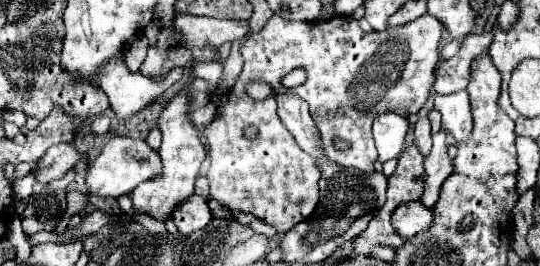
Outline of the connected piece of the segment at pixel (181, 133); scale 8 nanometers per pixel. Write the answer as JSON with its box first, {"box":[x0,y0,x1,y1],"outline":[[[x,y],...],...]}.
{"box":[130,72,204,220],"outline":[[[190,72],[190,80],[186,82],[186,86],[172,100],[168,100],[166,108],[158,116],[158,128],[162,132],[162,146],[158,150],[160,160],[162,160],[162,172],[154,180],[142,182],[140,186],[136,186],[134,192],[130,194],[136,212],[150,214],[150,216],[154,216],[158,220],[170,218],[170,212],[174,210],[174,206],[194,194],[194,180],[198,178],[200,164],[204,160],[200,130],[190,120],[190,106],[192,104],[190,104],[188,88],[194,82],[194,78],[196,78],[196,74]]]}

